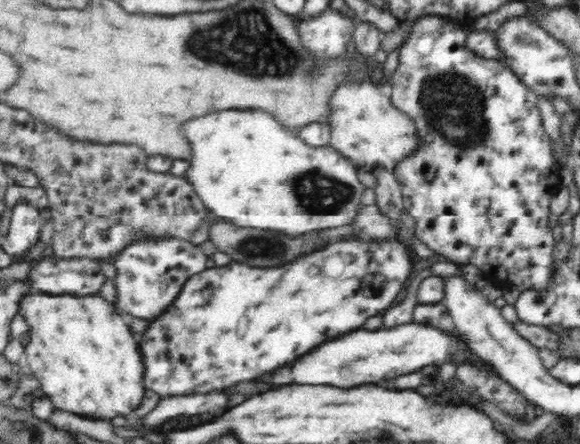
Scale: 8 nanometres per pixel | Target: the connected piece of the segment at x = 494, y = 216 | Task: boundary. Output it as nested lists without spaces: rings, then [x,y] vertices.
[[[421,17],[409,28],[403,44],[398,46],[399,64],[393,72],[393,76],[387,80],[391,84],[390,103],[394,109],[401,111],[401,114],[407,115],[413,121],[414,138],[416,138],[413,149],[407,152],[401,160],[398,160],[392,169],[404,198],[405,217],[414,223],[417,236],[421,236],[423,239],[432,238],[431,240],[427,239],[427,242],[421,241],[421,244],[425,244],[434,252],[446,256],[449,261],[454,261],[460,266],[474,264],[479,266],[479,269],[481,266],[489,264],[493,268],[503,266],[505,270],[522,270],[521,273],[509,274],[508,284],[517,287],[521,292],[541,292],[551,286],[555,270],[561,263],[556,259],[554,252],[556,243],[553,229],[551,229],[551,220],[549,220],[549,216],[552,214],[551,198],[563,188],[560,165],[553,156],[551,138],[545,134],[538,98],[517,77],[512,76],[511,72],[506,72],[505,68],[499,67],[495,58],[482,60],[467,51],[463,47],[465,36],[467,36],[466,26],[462,23],[436,17]]]

